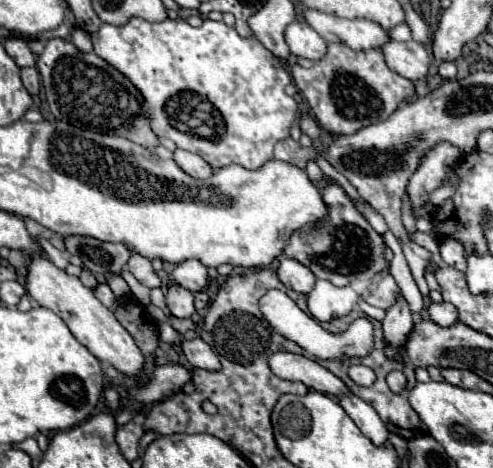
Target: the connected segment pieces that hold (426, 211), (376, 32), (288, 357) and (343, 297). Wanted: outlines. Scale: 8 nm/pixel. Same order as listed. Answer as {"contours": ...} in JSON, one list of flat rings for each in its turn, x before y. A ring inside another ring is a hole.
{"contours":[[[452,144,434,146,422,160,420,168,412,174,408,182,408,196,412,202,412,216,432,220,438,212,438,206,428,202,430,192,434,192,450,174,454,162,458,162,460,152]],[[306,10,304,16,306,16,306,22,326,42,342,42,352,50,382,48,386,42,390,42,390,32,386,28,364,18,348,20,348,18,338,18,318,10]],[[276,352,270,356,270,368,276,376,284,380,298,380,304,382,308,388,312,386,318,392,338,396,338,394,352,394,352,390,342,382,336,374,328,368,320,366,316,360,290,354,290,352]],[[318,280,312,292,308,294,308,308,316,320,326,322,350,314,358,298,360,294,352,286,338,288,338,286,330,286,330,282]]]}

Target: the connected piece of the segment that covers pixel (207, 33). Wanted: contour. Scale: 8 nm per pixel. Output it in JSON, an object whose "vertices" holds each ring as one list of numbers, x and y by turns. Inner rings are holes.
{"vertices":[[130,18,126,24,122,26,110,26,110,24,102,24,98,32,92,34,92,44,94,44,94,52,104,58,108,64,112,64,116,70,120,70,144,96,144,102,148,104,148,114,152,118,152,130,160,136,160,138,170,138,178,148,194,152,198,156,202,156,214,170,230,166,230,164,240,164,248,170,258,170,260,166,264,166,268,160,274,158,274,144,280,142,282,138,290,136,290,126,296,120,296,112,298,112,298,104,292,96,286,94,286,86,292,82,288,70,284,66,274,66,274,54,270,54,270,50,266,50,266,46,262,46,262,42,258,42,258,38,250,36,250,38,242,38,232,26,226,26,224,22,214,22,210,18,206,18,200,26,190,26,186,20,172,20,166,18,162,22,146,22,142,18]]}

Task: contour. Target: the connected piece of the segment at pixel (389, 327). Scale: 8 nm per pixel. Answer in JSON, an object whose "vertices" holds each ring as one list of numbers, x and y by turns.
{"vertices":[[400,294,398,302,394,302,394,306,390,306,390,310,386,310,386,318,382,320,382,328,384,328,384,336,386,336,386,354,390,358,396,356,396,348,402,346,412,330,414,324,414,316,410,312,410,306,406,302,406,298]]}

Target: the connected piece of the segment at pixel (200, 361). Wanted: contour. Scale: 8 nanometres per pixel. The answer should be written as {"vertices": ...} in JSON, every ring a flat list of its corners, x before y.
{"vertices":[[198,336,194,340,182,340,182,350,192,366,198,366,204,370,218,370,220,368,220,360,212,352,212,348]]}

